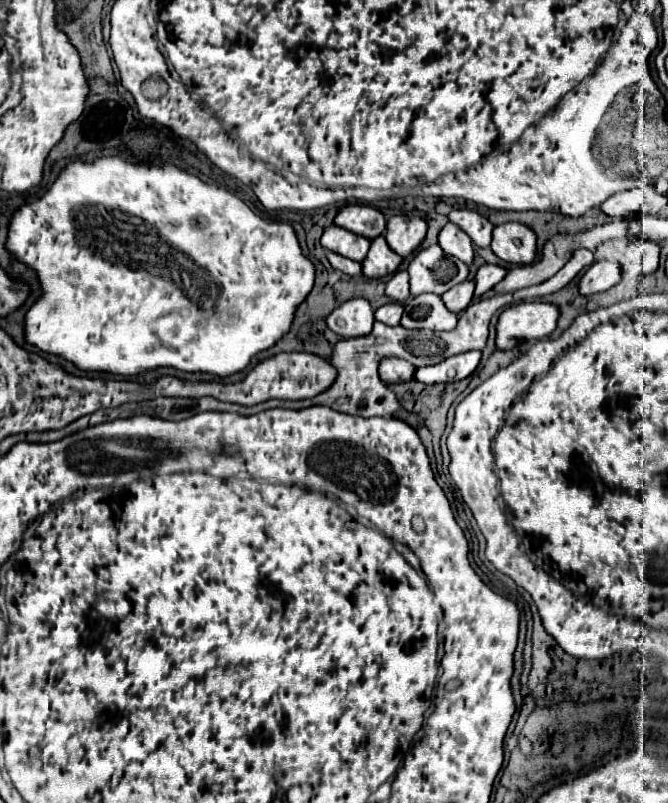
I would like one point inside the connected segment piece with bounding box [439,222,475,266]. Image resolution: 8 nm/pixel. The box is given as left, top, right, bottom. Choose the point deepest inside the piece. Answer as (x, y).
(454, 241)

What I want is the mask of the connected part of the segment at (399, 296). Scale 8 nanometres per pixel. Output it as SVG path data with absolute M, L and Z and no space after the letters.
M399 270L391 276L391 280L387 282L387 288L385 288L385 294L393 300L393 302L399 302L403 304L411 294L409 294L409 274L407 270Z

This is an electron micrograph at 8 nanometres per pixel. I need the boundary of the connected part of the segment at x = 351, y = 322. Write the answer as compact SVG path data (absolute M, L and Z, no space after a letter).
M351 298L337 306L337 310L333 310L331 316L327 316L327 326L343 338L369 336L373 324L373 310L365 298Z

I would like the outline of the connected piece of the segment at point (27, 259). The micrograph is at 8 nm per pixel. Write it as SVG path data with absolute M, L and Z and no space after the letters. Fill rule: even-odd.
M103 156L93 162L77 160L63 168L57 180L51 184L45 196L31 204L23 204L9 220L9 232L5 248L25 266L37 272L41 284L41 296L27 310L25 342L39 350L59 356L71 362L81 372L107 372L121 374L125 378L139 376L157 368L177 368L181 372L207 372L219 378L227 378L249 366L251 358L261 350L275 346L293 326L297 308L307 300L315 286L315 266L305 258L293 226L285 222L271 224L259 218L241 198L216 184L205 184L197 176L173 166L173 164L133 164L119 156ZM159 325L170 325L171 332L161 332ZM97 346L103 346L103 358L97 360Z

